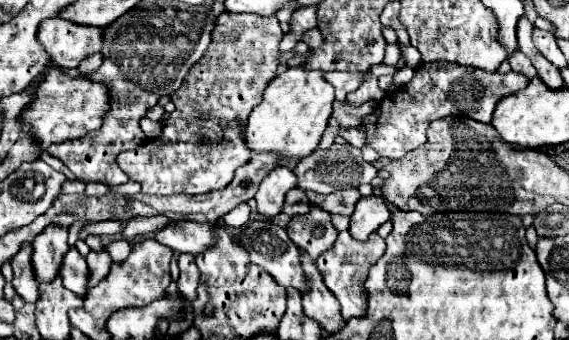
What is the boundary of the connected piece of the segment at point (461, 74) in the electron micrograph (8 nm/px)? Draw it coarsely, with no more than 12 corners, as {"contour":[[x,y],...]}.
{"contour":[[422,63],[362,119],[370,147],[398,159],[438,117],[490,123],[530,79]]}

